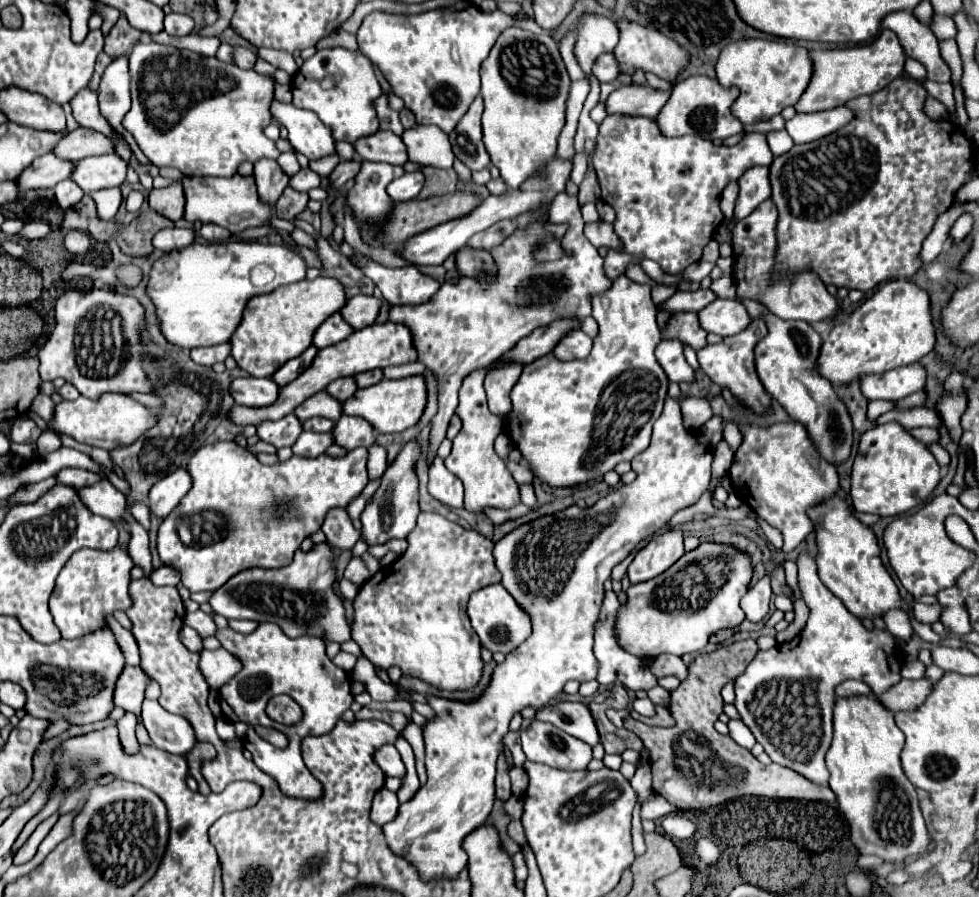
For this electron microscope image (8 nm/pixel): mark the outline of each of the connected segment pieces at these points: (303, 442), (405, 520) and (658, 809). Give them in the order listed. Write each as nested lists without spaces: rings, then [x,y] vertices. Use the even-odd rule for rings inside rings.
[[[303,431],[291,449],[295,455],[301,455],[301,457],[317,457],[317,455],[325,453],[327,447],[331,447],[333,443],[335,443],[333,433]]]
[[[411,441],[397,455],[397,459],[387,467],[381,487],[373,495],[373,503],[367,505],[361,515],[361,523],[363,523],[361,537],[367,545],[401,539],[401,537],[407,537],[409,531],[413,531],[417,523],[417,515],[419,515],[419,483],[417,483],[417,475],[413,469],[417,457],[419,457],[419,445]]]
[[[651,793],[649,799],[643,803],[641,807],[641,819],[651,819],[651,821],[657,821],[669,813],[677,813],[679,807],[673,807],[673,803],[669,803],[665,797],[657,795],[657,793]]]

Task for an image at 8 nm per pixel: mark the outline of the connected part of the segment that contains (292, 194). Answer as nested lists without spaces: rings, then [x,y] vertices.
[[[287,187],[287,189],[283,191],[283,195],[279,197],[277,205],[275,205],[277,217],[279,217],[279,219],[293,221],[301,211],[305,211],[307,201],[309,201],[309,195],[307,195],[307,193],[299,193],[299,191],[295,191],[293,187]]]

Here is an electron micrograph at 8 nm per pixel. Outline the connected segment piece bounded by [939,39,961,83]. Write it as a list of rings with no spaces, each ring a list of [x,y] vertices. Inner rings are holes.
[[[941,39],[939,41],[939,49],[941,49],[941,57],[947,61],[949,67],[953,67],[953,81],[959,83],[961,81],[961,57],[959,57],[959,51],[957,51],[957,43],[955,39]]]

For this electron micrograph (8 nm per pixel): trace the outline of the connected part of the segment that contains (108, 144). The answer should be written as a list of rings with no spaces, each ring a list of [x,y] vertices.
[[[75,129],[69,131],[65,137],[61,137],[61,141],[55,147],[57,157],[61,159],[69,159],[69,161],[81,161],[85,157],[93,157],[93,155],[107,155],[107,153],[115,153],[113,151],[113,141],[93,129]]]

